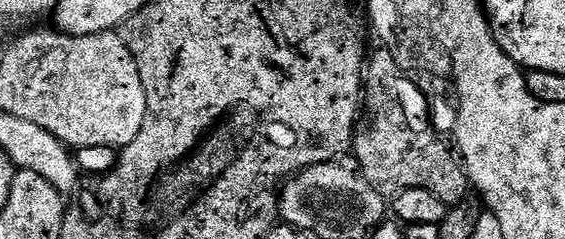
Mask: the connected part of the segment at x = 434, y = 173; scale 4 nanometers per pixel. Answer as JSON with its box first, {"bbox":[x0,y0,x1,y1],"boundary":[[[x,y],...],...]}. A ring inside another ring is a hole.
{"bbox":[353,49,469,205],"boundary":[[[379,49],[379,52],[377,52],[375,55],[375,60],[373,60],[372,63],[370,60],[370,62],[368,62],[366,64],[366,67],[365,67],[365,107],[366,107],[366,110],[367,110],[367,107],[369,110],[371,110],[371,131],[360,130],[358,132],[358,134],[356,134],[356,136],[353,140],[354,158],[358,159],[359,167],[365,173],[365,177],[369,181],[369,185],[373,185],[373,189],[377,189],[377,193],[381,193],[385,197],[394,197],[396,195],[399,195],[405,189],[429,189],[429,193],[433,193],[437,197],[441,197],[441,201],[445,201],[446,203],[448,203],[448,205],[454,205],[457,203],[461,203],[461,202],[463,202],[464,199],[468,198],[468,195],[469,195],[469,180],[467,178],[467,173],[466,173],[466,171],[463,170],[462,166],[457,165],[457,159],[456,159],[456,156],[453,154],[452,148],[450,146],[448,146],[448,144],[447,144],[447,147],[448,147],[447,148],[446,145],[443,144],[442,141],[438,139],[438,137],[440,138],[440,136],[437,134],[436,128],[433,126],[433,115],[432,115],[432,112],[429,110],[429,103],[428,103],[428,107],[427,107],[427,99],[425,96],[423,96],[422,89],[419,88],[418,85],[415,84],[414,82],[418,83],[418,82],[416,82],[416,80],[414,78],[412,78],[412,76],[410,74],[405,73],[403,68],[401,68],[397,65],[397,61],[393,57],[393,53],[389,53],[385,49]]]}

